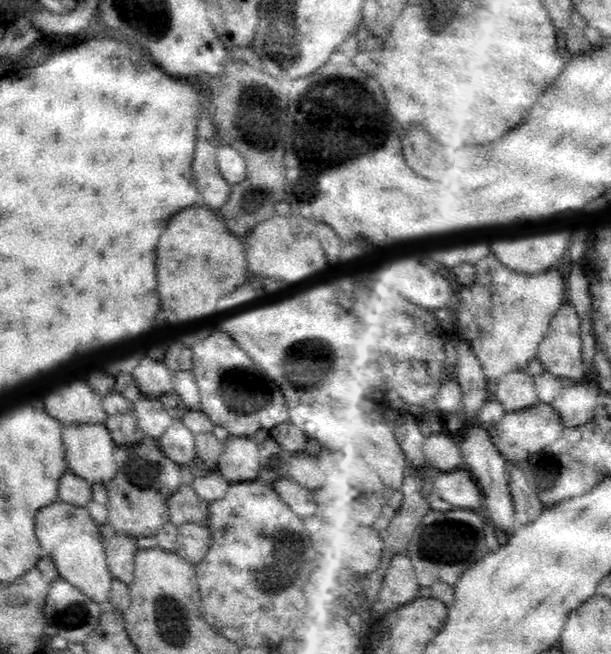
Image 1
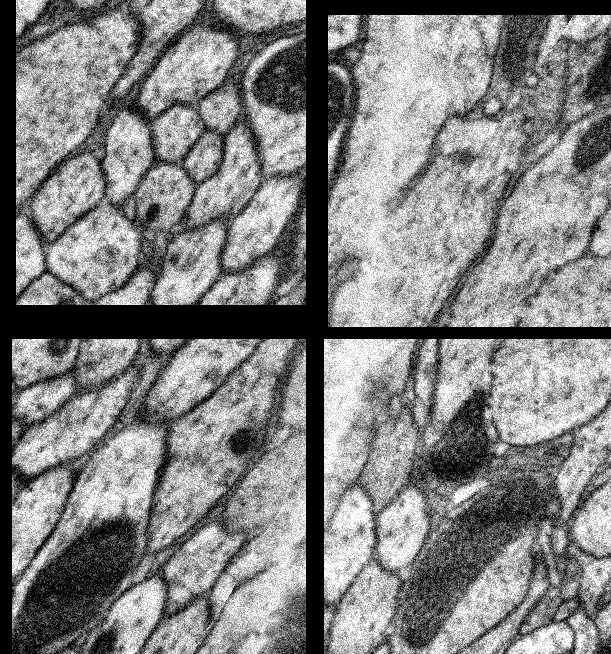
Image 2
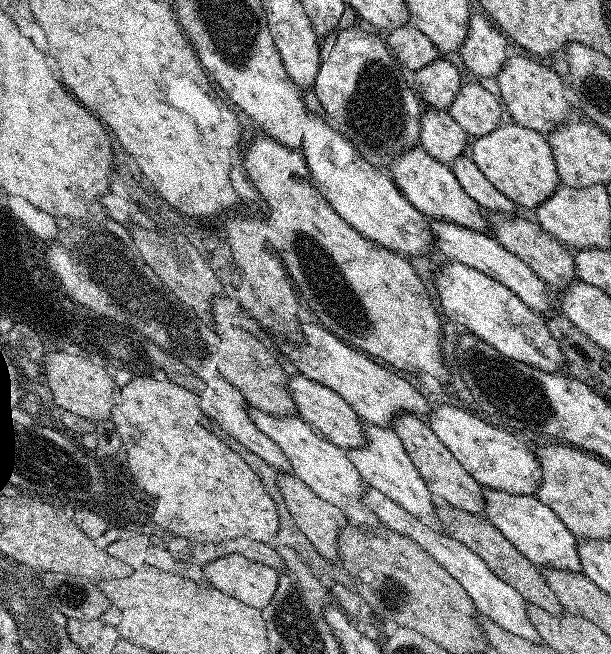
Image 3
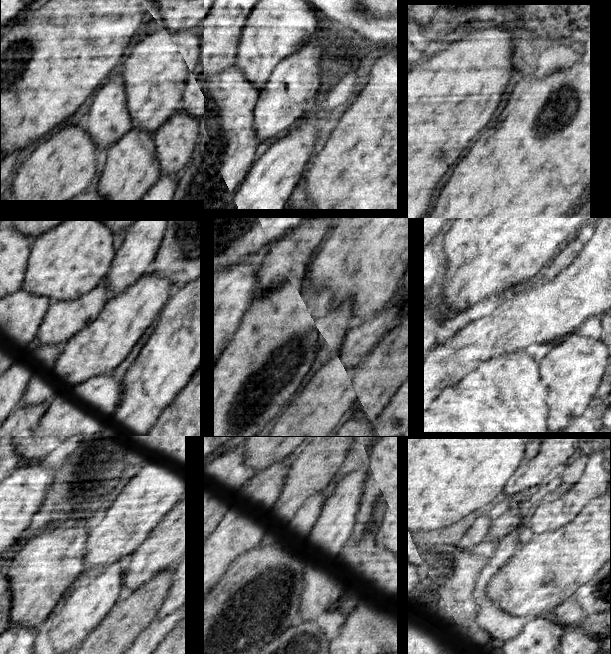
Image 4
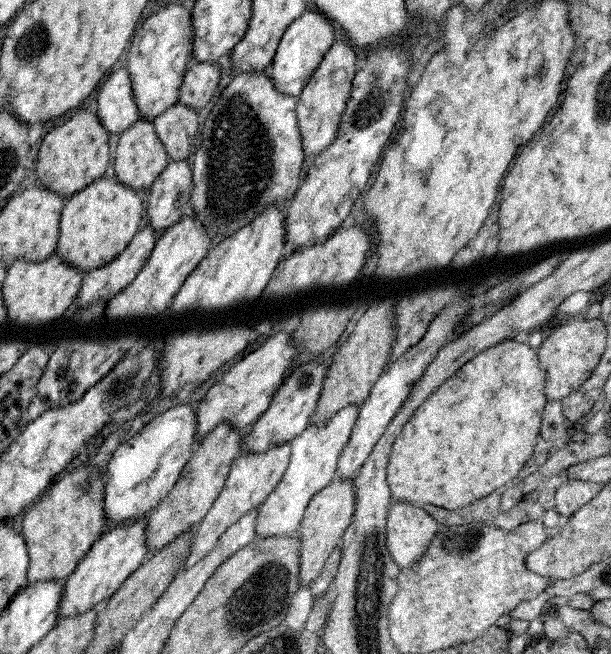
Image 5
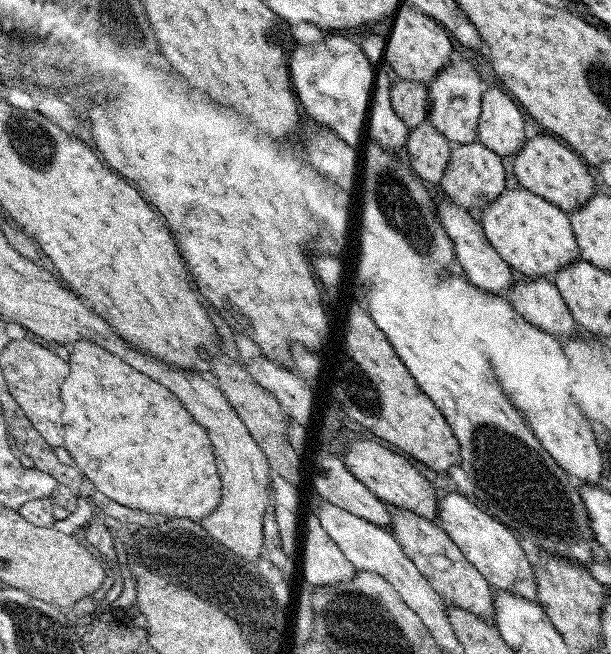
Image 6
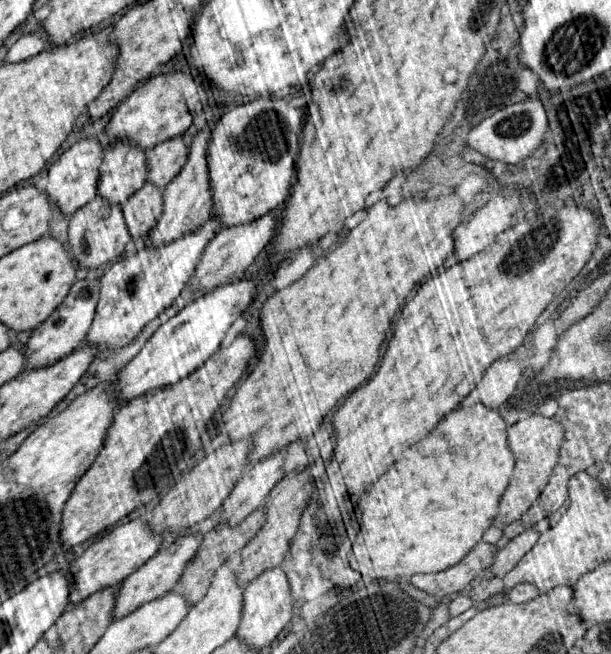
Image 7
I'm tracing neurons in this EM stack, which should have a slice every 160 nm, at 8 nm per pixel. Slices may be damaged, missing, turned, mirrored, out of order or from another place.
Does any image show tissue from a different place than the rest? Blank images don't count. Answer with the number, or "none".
1

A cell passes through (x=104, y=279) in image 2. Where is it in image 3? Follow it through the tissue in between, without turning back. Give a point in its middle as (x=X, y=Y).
(x=518, y=162)

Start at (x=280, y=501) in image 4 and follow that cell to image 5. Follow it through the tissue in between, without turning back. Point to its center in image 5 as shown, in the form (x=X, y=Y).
(x=355, y=367)

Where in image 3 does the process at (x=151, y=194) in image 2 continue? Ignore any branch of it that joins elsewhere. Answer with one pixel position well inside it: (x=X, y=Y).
(x=477, y=112)

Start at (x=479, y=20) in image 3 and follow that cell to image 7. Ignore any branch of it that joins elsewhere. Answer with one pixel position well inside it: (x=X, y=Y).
(x=72, y=182)

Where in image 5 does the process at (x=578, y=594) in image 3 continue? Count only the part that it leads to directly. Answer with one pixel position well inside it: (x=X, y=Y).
(x=68, y=640)

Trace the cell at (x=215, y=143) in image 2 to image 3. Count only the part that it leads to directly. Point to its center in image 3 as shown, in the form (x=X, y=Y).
(x=440, y=83)

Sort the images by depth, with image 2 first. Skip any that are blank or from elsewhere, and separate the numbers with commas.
2, 7, 6, 4, 5, 3

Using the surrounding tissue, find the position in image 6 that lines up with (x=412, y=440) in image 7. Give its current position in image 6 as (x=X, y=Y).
(x=163, y=376)

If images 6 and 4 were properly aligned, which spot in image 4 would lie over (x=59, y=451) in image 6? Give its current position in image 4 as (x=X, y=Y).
(x=531, y=457)

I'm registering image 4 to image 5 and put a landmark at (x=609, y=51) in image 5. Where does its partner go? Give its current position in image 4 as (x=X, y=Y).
(x=575, y=29)

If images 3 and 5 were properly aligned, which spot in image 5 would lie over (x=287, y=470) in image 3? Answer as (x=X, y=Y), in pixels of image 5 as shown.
(x=364, y=438)

